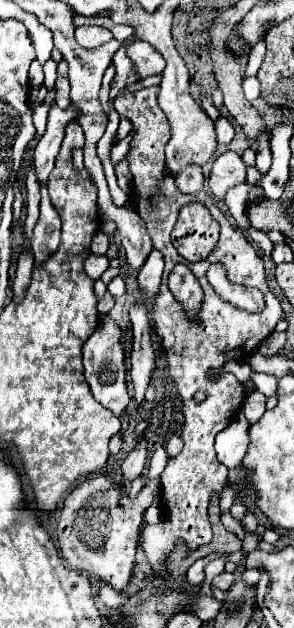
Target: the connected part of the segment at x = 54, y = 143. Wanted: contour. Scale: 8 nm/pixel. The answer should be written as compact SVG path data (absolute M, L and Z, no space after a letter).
M58 106L50 108L46 132L40 138L36 152L34 152L34 172L36 172L40 186L46 186L48 174L54 168L54 158L56 158L62 138L64 138L64 126L70 120L76 120L76 116L78 116L78 110L74 106L70 106L66 110L60 110Z

